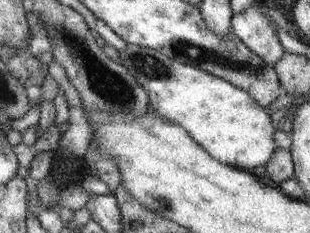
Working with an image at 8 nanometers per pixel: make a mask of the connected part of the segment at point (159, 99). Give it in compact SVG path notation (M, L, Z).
M128 44L125 49L118 52L119 64L129 70L137 83L145 88L151 111L186 128L189 134L199 144L202 144L215 159L236 168L252 171L254 167L265 165L275 153L277 145L273 141L275 127L271 123L271 117L263 109L262 104L258 104L254 96L243 91L243 88L235 87L235 84L229 83L226 79L211 75L211 72L205 72L201 68L173 60L167 54L150 47Z

